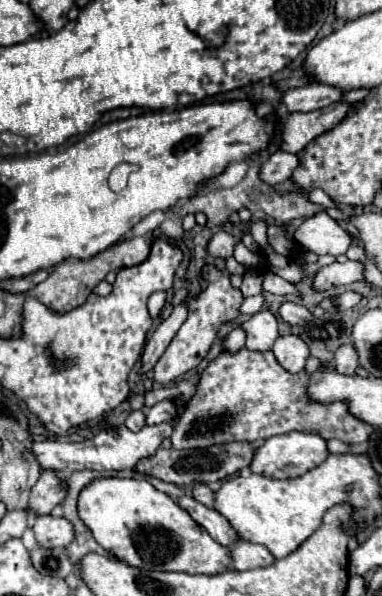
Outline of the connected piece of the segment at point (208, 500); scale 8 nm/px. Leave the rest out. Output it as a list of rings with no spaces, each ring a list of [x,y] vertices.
[[[194,485],[192,497],[196,501],[200,501],[202,505],[206,505],[206,507],[212,507],[214,505],[214,493],[212,493],[212,489],[208,485]]]

